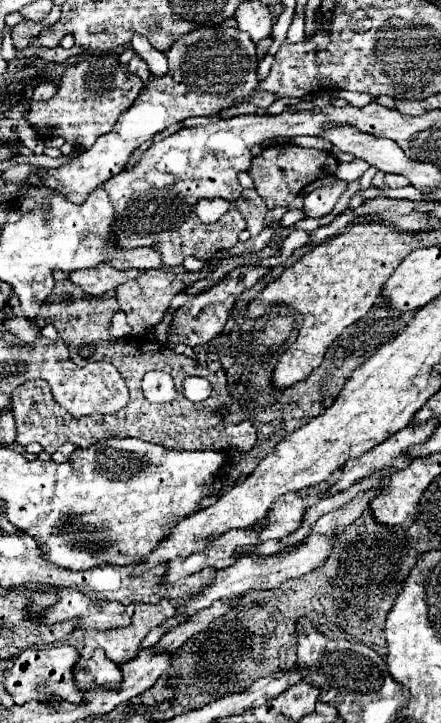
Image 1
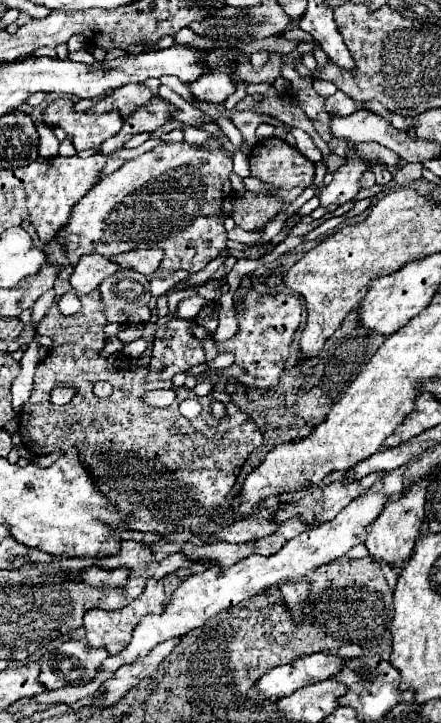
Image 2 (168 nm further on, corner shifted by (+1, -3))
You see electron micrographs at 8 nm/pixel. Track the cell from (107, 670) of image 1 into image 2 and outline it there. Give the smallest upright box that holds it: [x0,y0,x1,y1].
[38,641,108,689]

